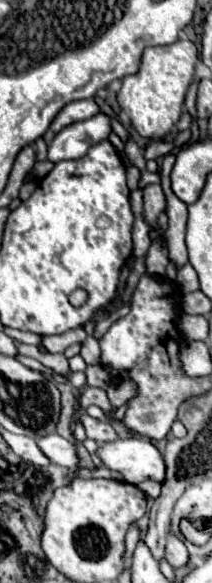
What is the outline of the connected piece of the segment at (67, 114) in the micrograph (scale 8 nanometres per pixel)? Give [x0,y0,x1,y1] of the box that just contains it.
[43,99,99,143]

